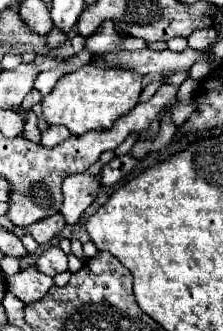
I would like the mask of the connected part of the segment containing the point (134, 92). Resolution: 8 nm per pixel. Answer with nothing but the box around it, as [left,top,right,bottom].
[42,60,142,134]

